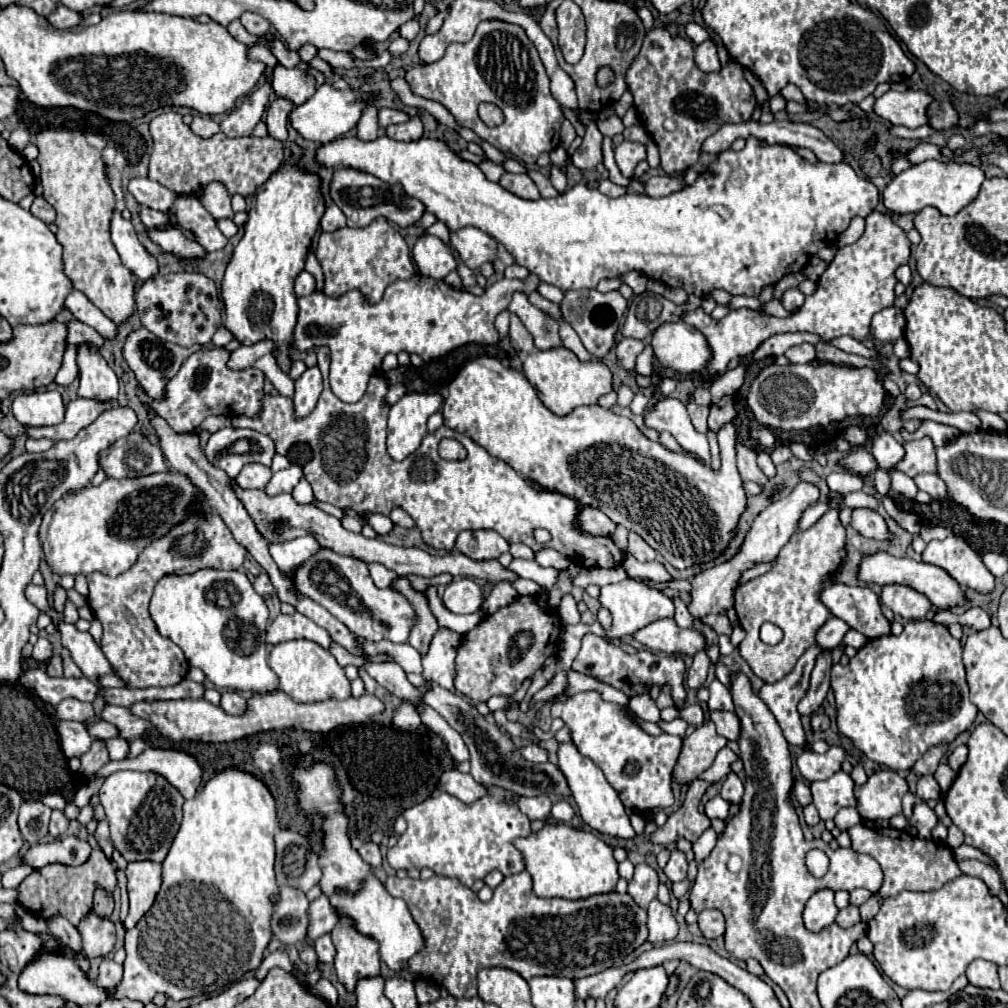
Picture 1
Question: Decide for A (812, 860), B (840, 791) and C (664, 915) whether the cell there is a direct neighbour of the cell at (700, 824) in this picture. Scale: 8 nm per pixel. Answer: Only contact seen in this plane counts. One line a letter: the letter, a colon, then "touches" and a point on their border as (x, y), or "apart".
A: apart
B: apart
C: apart

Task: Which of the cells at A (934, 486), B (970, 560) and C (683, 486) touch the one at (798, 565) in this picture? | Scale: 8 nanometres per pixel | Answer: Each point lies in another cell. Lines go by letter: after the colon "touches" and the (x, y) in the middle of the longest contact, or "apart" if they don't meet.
A: apart
B: apart
C: apart

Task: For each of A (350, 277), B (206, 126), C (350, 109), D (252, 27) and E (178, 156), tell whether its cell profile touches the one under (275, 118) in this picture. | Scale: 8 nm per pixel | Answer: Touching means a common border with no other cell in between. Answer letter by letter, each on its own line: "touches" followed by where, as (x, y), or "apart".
A: apart
B: apart
C: touches (287, 115)
D: apart
E: touches (276, 138)

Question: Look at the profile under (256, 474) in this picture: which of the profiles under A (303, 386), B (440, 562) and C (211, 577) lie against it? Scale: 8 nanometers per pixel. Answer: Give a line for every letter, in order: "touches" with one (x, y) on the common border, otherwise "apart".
A: apart
B: touches (247, 489)
C: apart

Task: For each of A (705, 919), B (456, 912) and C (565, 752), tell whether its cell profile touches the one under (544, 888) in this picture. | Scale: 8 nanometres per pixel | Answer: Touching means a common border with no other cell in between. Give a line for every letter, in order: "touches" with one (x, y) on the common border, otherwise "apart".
A: apart
B: touches (561, 897)
C: touches (594, 831)

